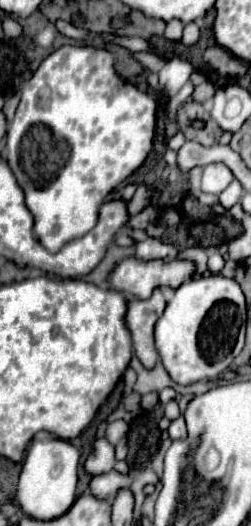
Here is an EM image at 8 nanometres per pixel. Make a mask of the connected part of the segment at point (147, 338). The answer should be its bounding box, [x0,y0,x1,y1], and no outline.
[127,289,167,369]

